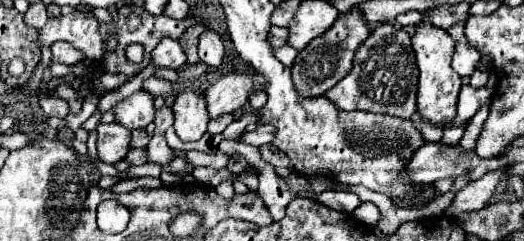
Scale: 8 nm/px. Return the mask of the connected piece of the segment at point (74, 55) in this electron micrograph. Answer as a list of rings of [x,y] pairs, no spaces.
[[[56,41],[56,43],[52,43],[52,45],[50,45],[50,51],[52,51],[52,61],[54,61],[54,63],[74,65],[74,63],[78,63],[78,61],[84,59],[84,55],[82,55],[76,47],[72,47],[70,43],[66,43],[66,41]]]

